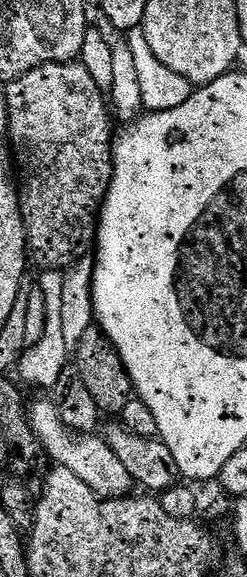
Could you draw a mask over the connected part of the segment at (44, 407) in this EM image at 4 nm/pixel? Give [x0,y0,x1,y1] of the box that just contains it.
[28,399,134,500]

